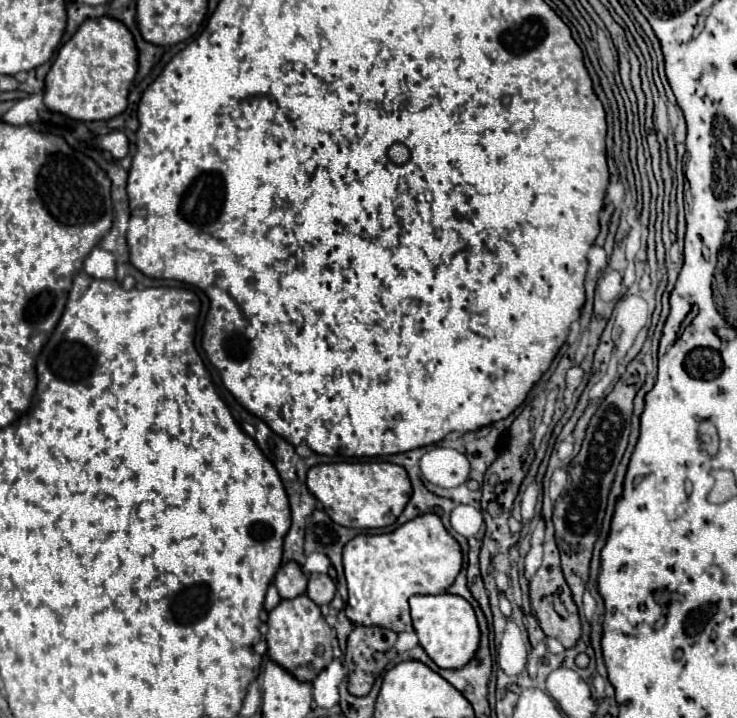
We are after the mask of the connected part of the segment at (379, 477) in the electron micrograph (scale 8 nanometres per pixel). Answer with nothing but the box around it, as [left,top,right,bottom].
[307,462,411,528]

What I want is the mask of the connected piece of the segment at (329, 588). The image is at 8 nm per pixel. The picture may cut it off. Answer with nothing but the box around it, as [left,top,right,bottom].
[307,574,335,606]

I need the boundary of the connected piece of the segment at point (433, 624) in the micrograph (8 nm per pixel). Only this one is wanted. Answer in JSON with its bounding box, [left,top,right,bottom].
[411,594,479,668]

